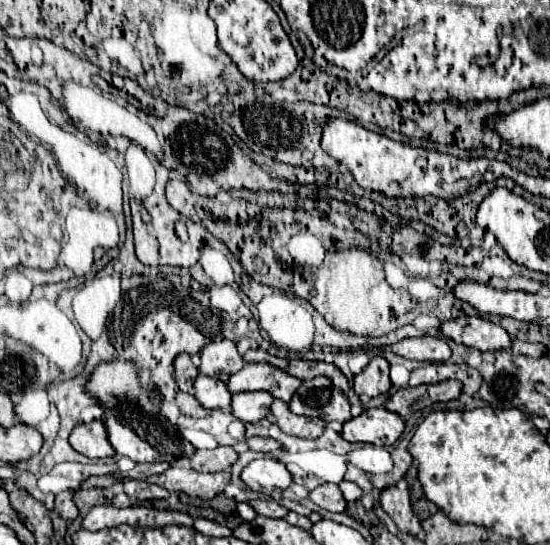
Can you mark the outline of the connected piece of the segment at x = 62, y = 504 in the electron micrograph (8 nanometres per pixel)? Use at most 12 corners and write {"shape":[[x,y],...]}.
{"shape":[[74,490],[56,496],[60,518],[76,520],[78,508],[74,504]]}

